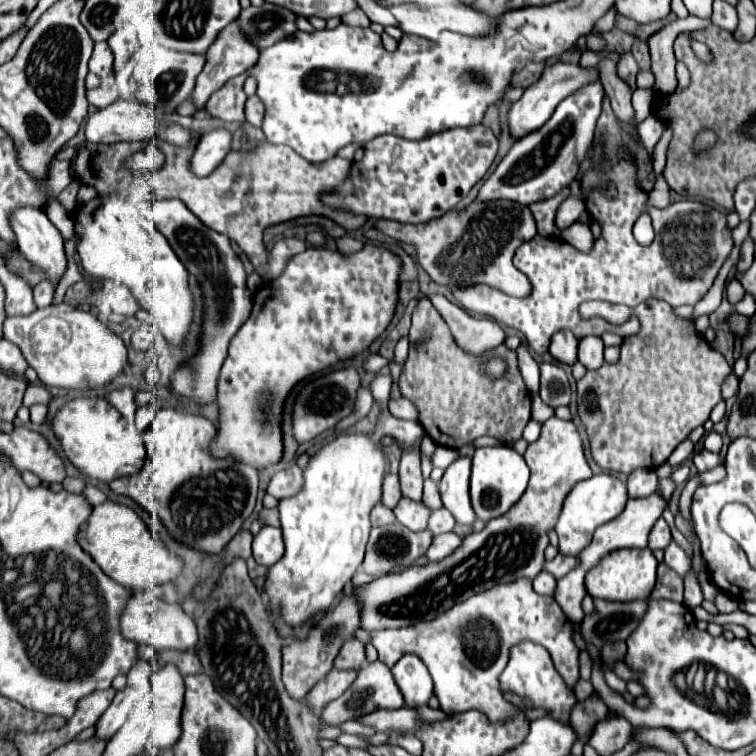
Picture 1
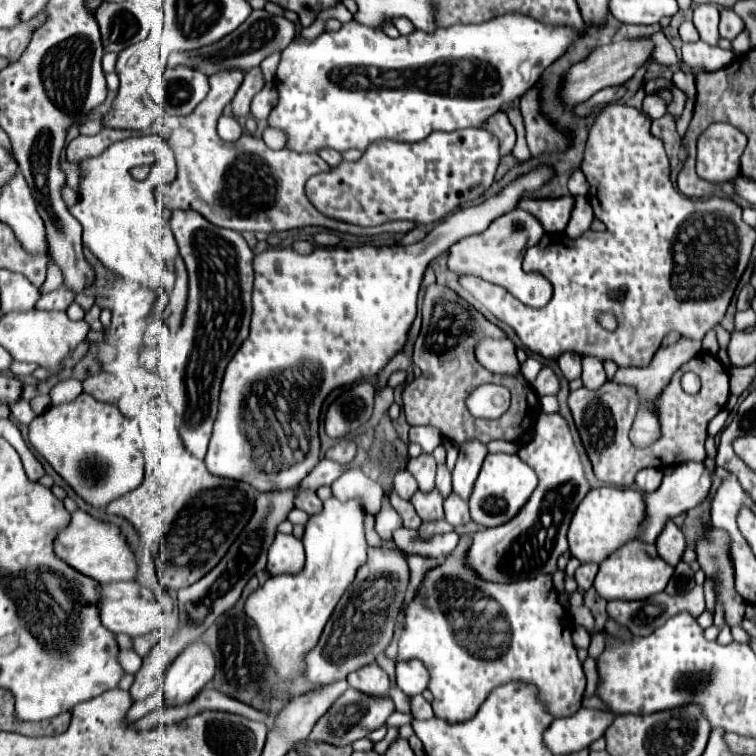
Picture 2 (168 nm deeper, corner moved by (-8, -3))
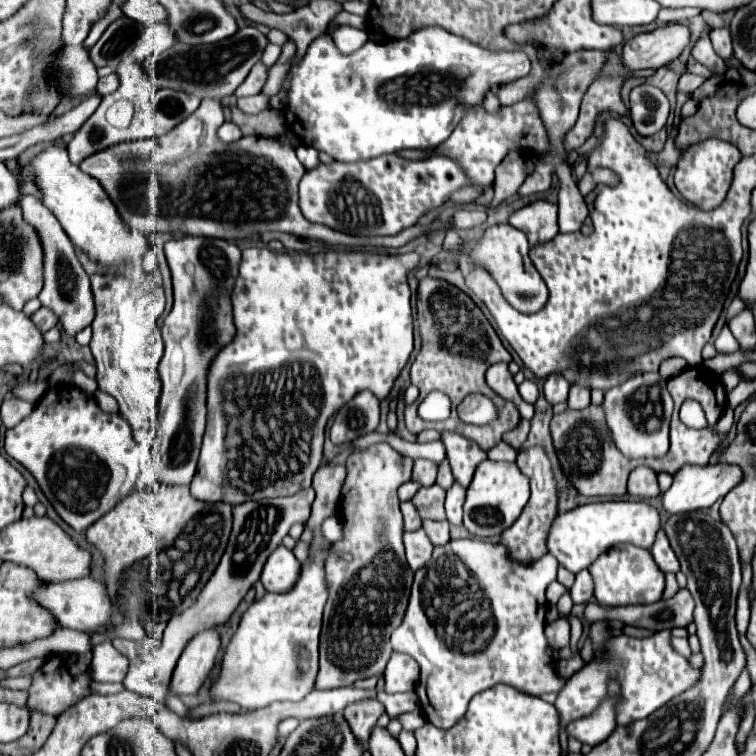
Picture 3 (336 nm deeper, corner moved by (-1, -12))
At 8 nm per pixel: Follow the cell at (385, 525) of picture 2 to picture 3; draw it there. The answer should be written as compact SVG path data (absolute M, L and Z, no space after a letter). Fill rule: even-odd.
M373 444L367 450L353 450L345 462L347 478L339 496L339 518L343 524L343 538L333 544L331 556L325 564L325 578L329 584L329 598L325 604L323 620L325 628L321 630L319 646L319 676L317 688L339 688L353 686L355 680L383 674L391 658L391 632L401 624L409 590L413 584L413 572L405 560L403 552L403 516L399 510L397 488L411 480L413 460L395 452L389 444ZM339 554L351 554L351 560L339 558Z

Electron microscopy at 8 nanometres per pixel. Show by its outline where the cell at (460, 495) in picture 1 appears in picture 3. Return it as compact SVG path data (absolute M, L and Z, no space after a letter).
M443 432L441 442L445 444L455 480L467 488L471 484L473 472L479 466L479 462L487 460L487 452L481 450L473 440L457 432Z

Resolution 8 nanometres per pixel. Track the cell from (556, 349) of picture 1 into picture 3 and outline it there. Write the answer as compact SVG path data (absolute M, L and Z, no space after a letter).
M551 374L545 384L543 384L543 394L547 398L549 404L559 404L567 400L567 392L569 392L569 384L563 376L559 374Z

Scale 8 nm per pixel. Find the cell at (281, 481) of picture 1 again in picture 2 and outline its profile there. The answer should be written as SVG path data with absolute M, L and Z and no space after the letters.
M302 491L302 493L298 493L298 497L294 499L294 507L298 507L298 509L302 509L302 511L306 511L308 515L312 515L312 513L318 513L318 507L320 507L320 499L318 499L318 495L314 493L314 491Z

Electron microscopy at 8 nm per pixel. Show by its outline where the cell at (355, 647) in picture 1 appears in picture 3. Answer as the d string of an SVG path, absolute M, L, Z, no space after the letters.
M365 700L363 704L353 704L351 708L345 708L343 716L361 746L367 744L369 734L371 734L373 726L377 724L377 718L383 712L385 712L385 708L383 708L383 704L379 704L379 700Z

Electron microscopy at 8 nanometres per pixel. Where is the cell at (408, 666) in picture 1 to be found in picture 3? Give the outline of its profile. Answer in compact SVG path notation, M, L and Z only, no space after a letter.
M393 652L387 668L385 668L385 690L389 694L395 692L411 692L419 680L419 664L411 656Z

